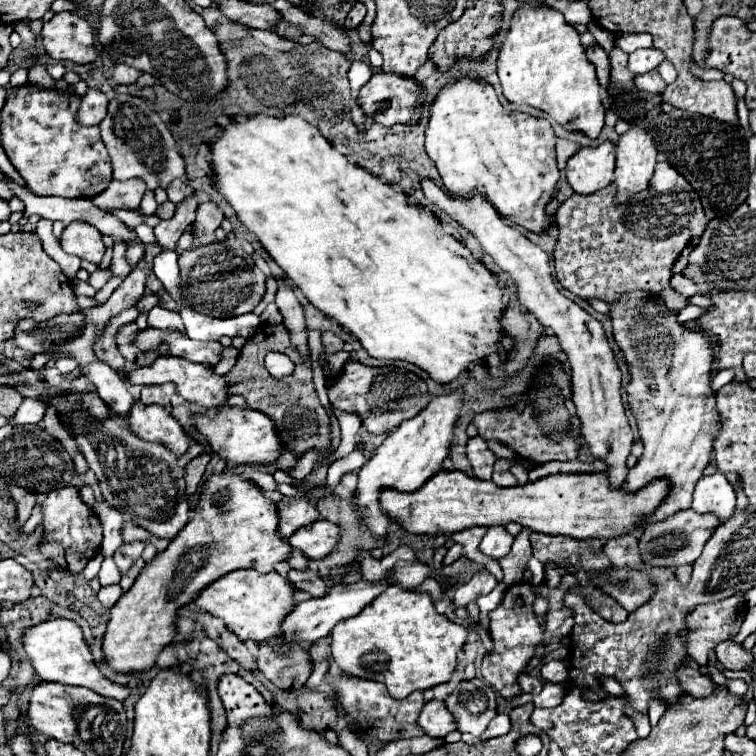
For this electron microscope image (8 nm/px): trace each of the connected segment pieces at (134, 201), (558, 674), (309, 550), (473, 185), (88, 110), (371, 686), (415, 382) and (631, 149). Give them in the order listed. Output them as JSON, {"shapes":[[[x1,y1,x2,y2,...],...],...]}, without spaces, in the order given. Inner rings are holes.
{"shapes":[[[112,181,108,189,104,189,100,195,96,195,90,201,94,201,94,205,98,205,104,211,106,209,134,209,136,211,140,207,140,201,142,201,144,191,146,191,144,181,124,181,124,183,122,181]],[[548,661,542,667,542,677,550,683,564,683,568,679,568,671,566,671,566,663,564,661]],[[326,519,316,521,314,525,306,525,294,533,288,543,292,549,300,549,310,559,324,559,332,553,332,549,340,541,340,529,336,523]],[[460,77,438,91,430,105,424,141,448,191,460,195,480,191,502,217,522,219,534,233,542,233,550,225,544,207,560,179,554,143,556,135,546,119,506,111,494,87,482,77]],[[88,89,88,93,82,97,82,105,78,111,78,123,98,125,106,117,106,109,108,109,108,97,98,89]],[[330,665,330,669,324,675,324,683,330,687,334,693,336,701,340,707,348,713,348,717,356,723,356,727,370,739,380,739,384,743,394,741,394,739,414,739,422,737,422,727,418,725,418,715,420,709,424,707,424,697,420,691,410,693,406,699,392,699,382,683,376,681,366,681,360,677,350,677]],[[356,359,346,361,342,373,328,387,328,397,334,409,358,415,362,419,362,427,368,427,368,433,372,435,382,433,382,429,378,431,378,425,374,425,372,415,378,417,382,413,400,411,402,417,412,417,418,411,422,411,430,401,426,381,414,377,410,371,400,367,368,367]],[[630,129,620,137,616,147,616,171,614,183,618,187,616,201,626,203,640,191,646,191,656,165,654,139,642,129]]]}

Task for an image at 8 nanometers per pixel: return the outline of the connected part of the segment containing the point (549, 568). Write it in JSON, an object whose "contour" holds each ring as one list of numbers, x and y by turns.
{"contour":[[546,565,546,585,556,587,560,583,560,577,564,575,562,569,558,569,556,565]]}

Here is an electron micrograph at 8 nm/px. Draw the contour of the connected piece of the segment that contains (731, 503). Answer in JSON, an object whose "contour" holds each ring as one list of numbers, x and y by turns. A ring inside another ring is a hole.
{"contour":[[722,473,702,477,694,491,692,509,698,513,714,513,720,525,726,523,736,507,736,493]]}

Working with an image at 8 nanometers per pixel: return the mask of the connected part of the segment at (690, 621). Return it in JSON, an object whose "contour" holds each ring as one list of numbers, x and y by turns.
{"contour":[[728,597,724,601,706,605,704,609,694,609,688,619,686,619,686,627,688,627,688,655,698,663,698,665,706,665,708,663,708,653,724,639,732,639,742,625,742,607,736,605,734,597]]}

